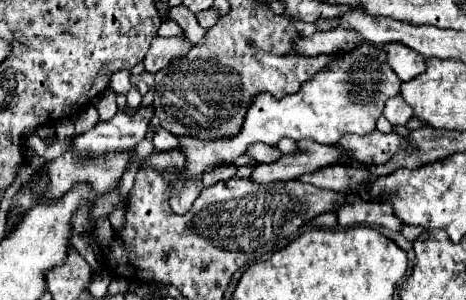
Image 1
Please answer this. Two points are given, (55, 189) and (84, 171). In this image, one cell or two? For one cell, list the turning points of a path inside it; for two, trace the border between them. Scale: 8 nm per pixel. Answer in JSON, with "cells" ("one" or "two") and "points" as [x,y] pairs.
{"cells":"one","points":[[70,177]]}

